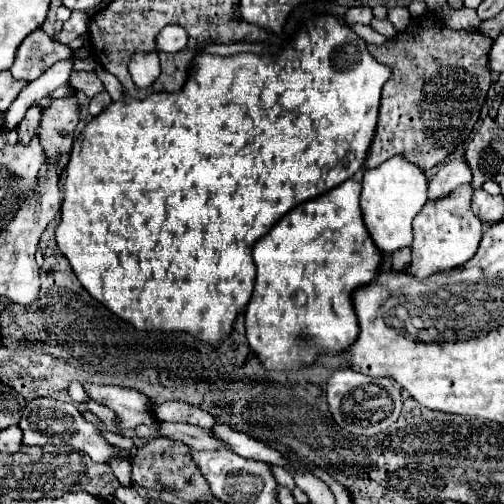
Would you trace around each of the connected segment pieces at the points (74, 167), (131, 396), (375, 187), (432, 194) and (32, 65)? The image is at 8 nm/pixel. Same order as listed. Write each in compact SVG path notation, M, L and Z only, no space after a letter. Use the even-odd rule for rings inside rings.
M307 15L305 27L295 33L295 47L289 43L277 55L255 55L237 53L229 57L219 55L199 55L193 61L189 79L179 93L165 95L153 93L145 99L119 99L111 103L101 115L93 117L91 123L81 131L81 147L77 141L73 145L69 163L63 177L63 205L61 205L61 225L57 227L57 245L61 253L69 259L77 279L107 309L111 309L123 321L147 331L185 331L203 341L221 341L231 333L233 321L239 311L249 303L255 283L255 267L251 249L261 235L295 205L305 203L329 189L341 185L353 177L361 167L365 167L365 155L369 143L373 141L373 131L377 125L377 111L381 101L381 87L393 71L375 61L367 49L367 43L337 15Z
M87 383L83 387L93 401L111 407L117 413L121 429L135 429L137 425L147 425L157 429L161 425L161 421L153 413L149 399L135 389L123 389L113 385L93 385L93 383Z
M393 157L381 163L381 167L375 167L373 171L363 173L363 191L361 191L361 211L363 211L363 221L367 225L367 231L371 233L375 245L383 253L391 253L393 249L409 247L413 241L411 233L411 223L413 217L421 211L421 207L427 201L427 177L425 173L401 159Z
M463 157L451 159L439 167L439 171L429 181L429 199L447 197L453 189L463 183L471 183L471 171Z
M37 29L25 39L25 43L21 43L15 63L9 71L13 79L31 83L39 75L43 75L51 65L55 65L61 59L67 59L71 53L73 51L67 45L57 43L55 39L47 37L41 29Z

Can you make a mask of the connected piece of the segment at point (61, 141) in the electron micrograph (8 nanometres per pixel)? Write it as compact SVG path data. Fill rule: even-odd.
M75 89L71 91L71 95L53 99L49 107L43 107L37 135L41 139L47 163L59 163L65 155L69 155L77 123L79 123L79 103Z

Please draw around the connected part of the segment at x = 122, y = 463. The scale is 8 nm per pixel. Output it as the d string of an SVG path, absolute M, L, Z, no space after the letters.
M113 459L113 463L109 463L109 465L111 465L115 477L119 479L121 487L131 487L133 481L131 481L131 465L129 465L129 461L127 459Z

